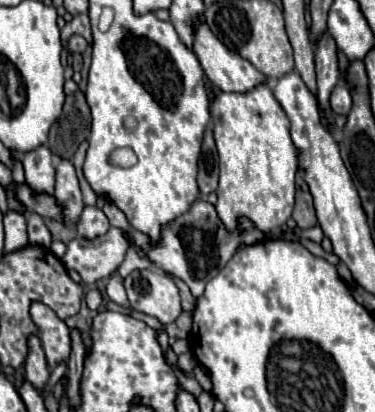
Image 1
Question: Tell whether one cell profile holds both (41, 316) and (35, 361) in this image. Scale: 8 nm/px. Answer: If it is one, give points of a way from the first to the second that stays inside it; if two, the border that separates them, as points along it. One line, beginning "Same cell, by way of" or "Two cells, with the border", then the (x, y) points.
Two cells, with the border (37, 333), (37, 335), (39, 335), (40, 337), (42, 348), (44, 349), (46, 355), (48, 368), (51, 369)

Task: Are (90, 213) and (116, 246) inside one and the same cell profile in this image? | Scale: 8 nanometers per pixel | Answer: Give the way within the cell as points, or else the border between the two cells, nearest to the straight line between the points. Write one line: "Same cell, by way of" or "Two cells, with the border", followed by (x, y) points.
Two cells, with the border (76, 235), (93, 240), (95, 237), (106, 234), (111, 227)

